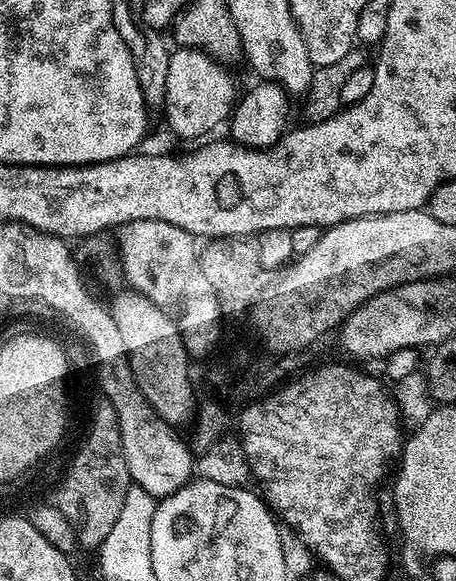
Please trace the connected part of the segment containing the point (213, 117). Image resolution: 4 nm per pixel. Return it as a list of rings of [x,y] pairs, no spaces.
[[[176,48],[168,59],[168,78],[162,112],[167,115],[167,125],[179,137],[203,137],[211,133],[223,120],[230,118],[237,101],[235,85],[216,60],[200,49]]]

